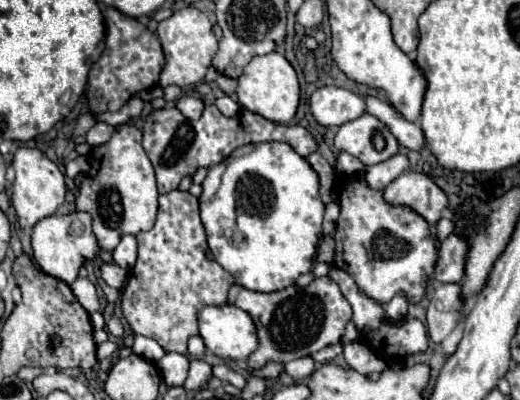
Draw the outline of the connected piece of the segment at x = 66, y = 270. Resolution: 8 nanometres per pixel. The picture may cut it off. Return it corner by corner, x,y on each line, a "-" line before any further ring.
75,212
75,214
53,214
43,218
33,226
31,244
37,262
41,264
43,272
71,284
77,278
79,268
85,260
95,258
99,246
95,234
91,230
91,214
89,212

